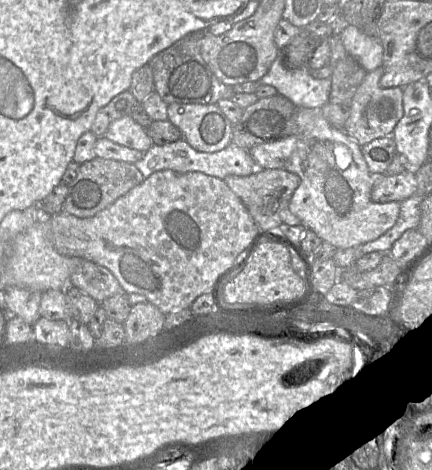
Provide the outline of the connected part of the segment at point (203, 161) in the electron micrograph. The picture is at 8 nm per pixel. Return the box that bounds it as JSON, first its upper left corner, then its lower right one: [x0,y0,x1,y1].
[134,138,258,180]

